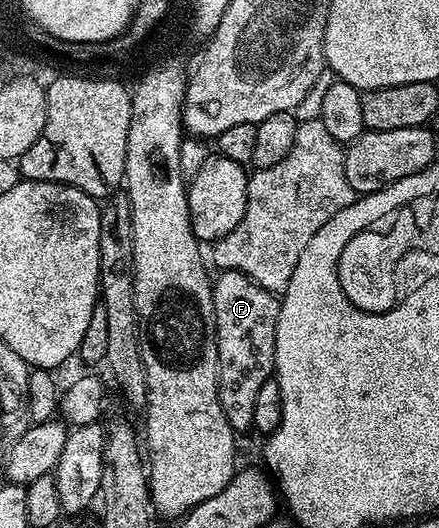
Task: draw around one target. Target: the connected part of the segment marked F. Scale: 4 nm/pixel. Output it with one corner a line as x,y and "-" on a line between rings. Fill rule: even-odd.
224,269
218,276
212,280
211,290
219,360
219,398
229,427
243,435
253,426
253,407
261,387
272,380
275,372
280,298
232,269

